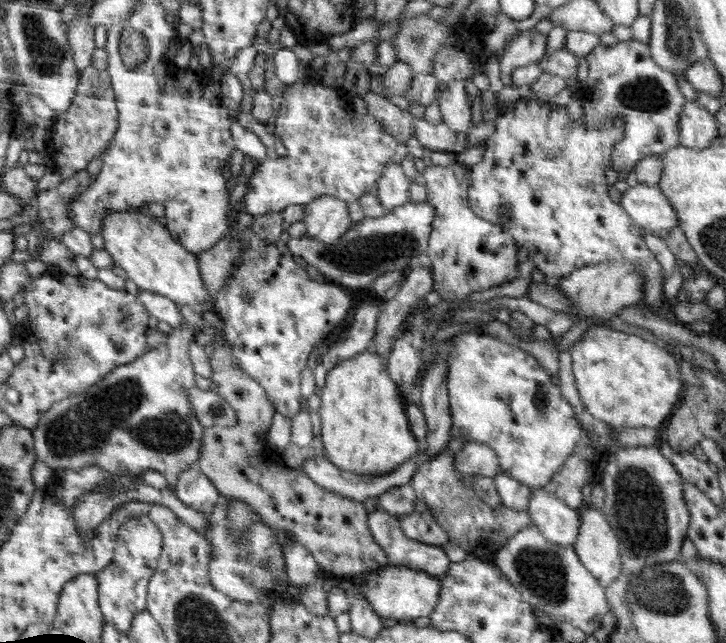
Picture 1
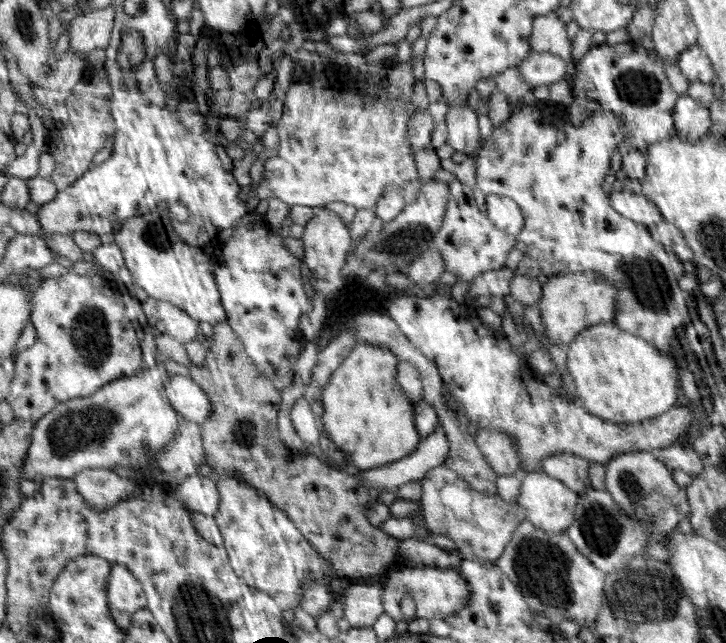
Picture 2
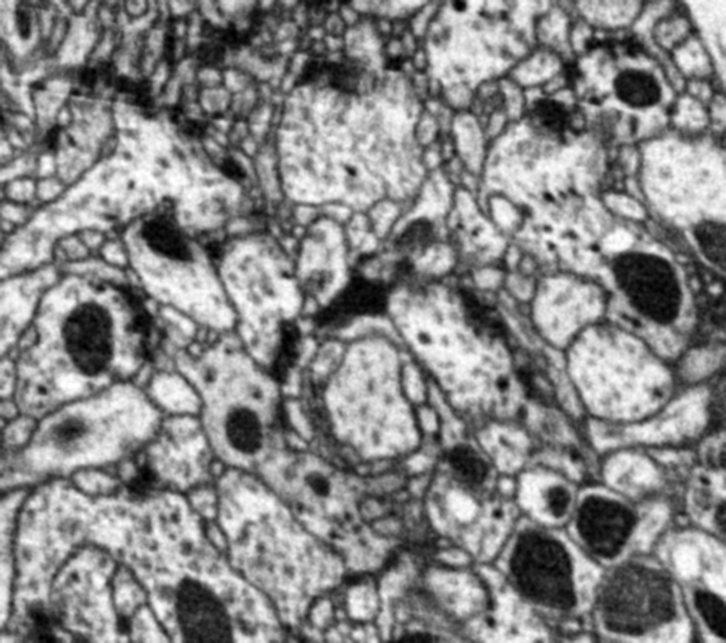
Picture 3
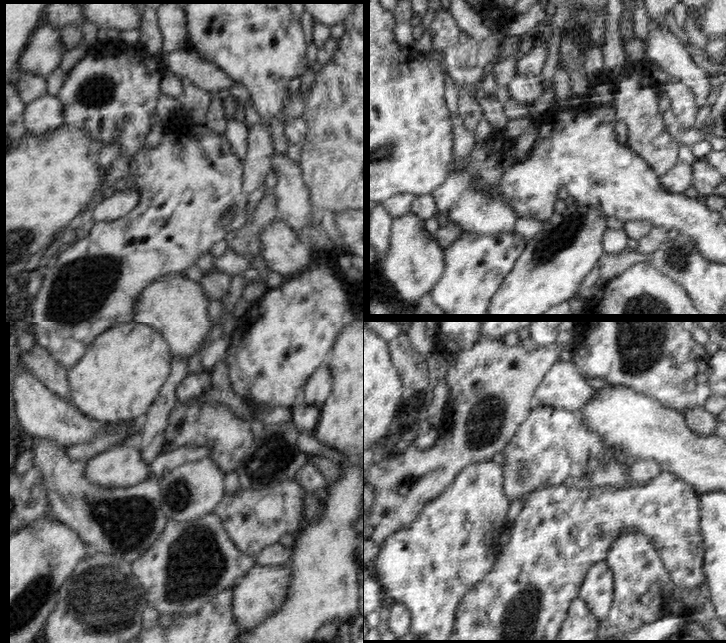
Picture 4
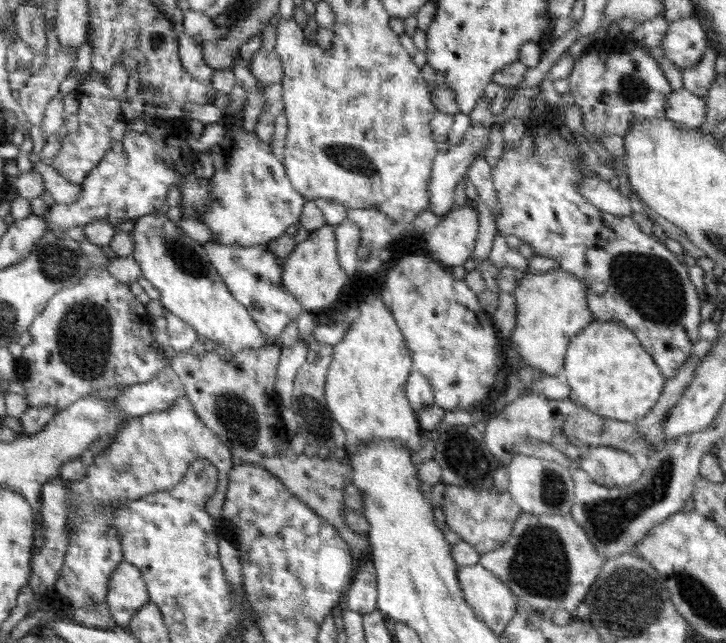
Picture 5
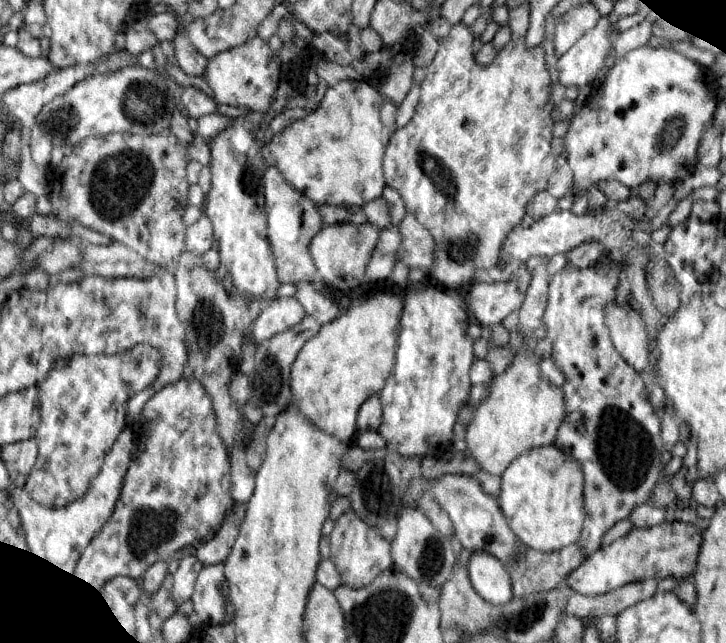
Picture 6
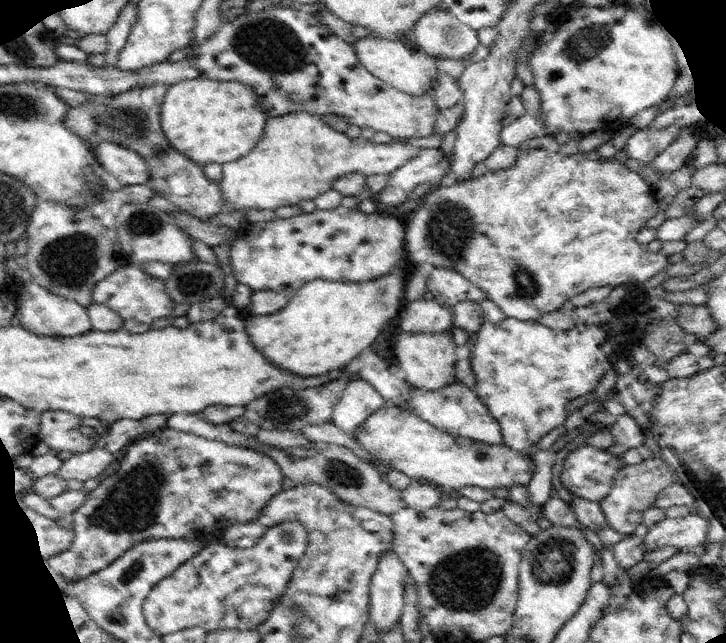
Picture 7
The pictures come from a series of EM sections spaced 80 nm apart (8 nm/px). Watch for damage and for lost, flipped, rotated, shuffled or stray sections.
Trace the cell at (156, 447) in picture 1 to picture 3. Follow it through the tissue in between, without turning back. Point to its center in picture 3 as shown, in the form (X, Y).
(112, 426)

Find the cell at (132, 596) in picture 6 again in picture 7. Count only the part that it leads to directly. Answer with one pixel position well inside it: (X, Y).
(47, 538)

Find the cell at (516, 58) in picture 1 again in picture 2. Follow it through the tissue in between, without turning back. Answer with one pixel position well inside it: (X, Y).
(548, 34)

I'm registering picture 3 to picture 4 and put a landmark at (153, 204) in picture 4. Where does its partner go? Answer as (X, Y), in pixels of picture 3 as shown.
(578, 201)

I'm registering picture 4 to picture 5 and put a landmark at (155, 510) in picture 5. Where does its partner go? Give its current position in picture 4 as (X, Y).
(571, 506)

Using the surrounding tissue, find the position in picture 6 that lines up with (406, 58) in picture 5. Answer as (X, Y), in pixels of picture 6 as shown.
(543, 124)

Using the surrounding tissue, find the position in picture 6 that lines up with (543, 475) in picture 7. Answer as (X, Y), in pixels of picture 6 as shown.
(235, 122)

